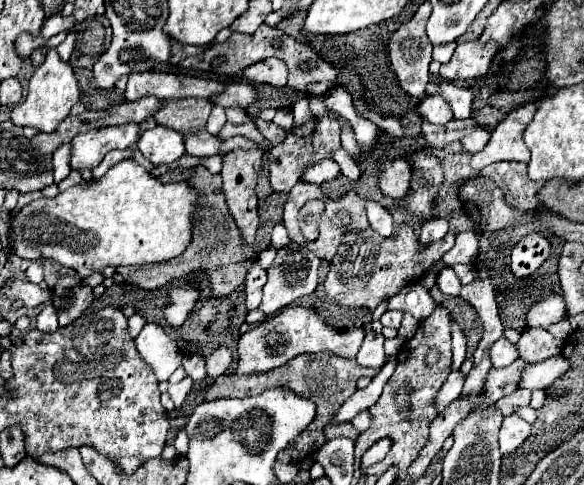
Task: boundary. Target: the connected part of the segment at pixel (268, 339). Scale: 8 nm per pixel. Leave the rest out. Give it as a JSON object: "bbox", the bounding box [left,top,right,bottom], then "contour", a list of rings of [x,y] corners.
{"bbox":[238,307,364,375],"contour":[[[286,307],[280,313],[268,317],[258,327],[244,333],[238,341],[238,375],[254,375],[254,373],[266,373],[270,369],[276,369],[280,365],[286,365],[290,359],[302,353],[318,353],[318,351],[332,351],[340,353],[340,357],[354,359],[364,339],[364,329],[334,329],[326,325],[316,311],[308,307]]]}

